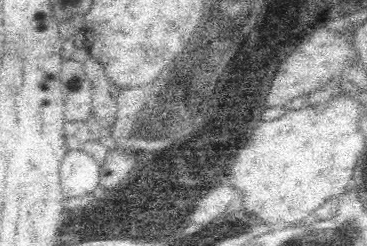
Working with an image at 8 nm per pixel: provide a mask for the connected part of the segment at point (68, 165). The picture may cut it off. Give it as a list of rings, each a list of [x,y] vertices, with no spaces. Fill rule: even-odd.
[[[70,150],[59,167],[62,192],[68,198],[78,198],[90,194],[100,180],[100,166],[96,160],[82,150]]]

